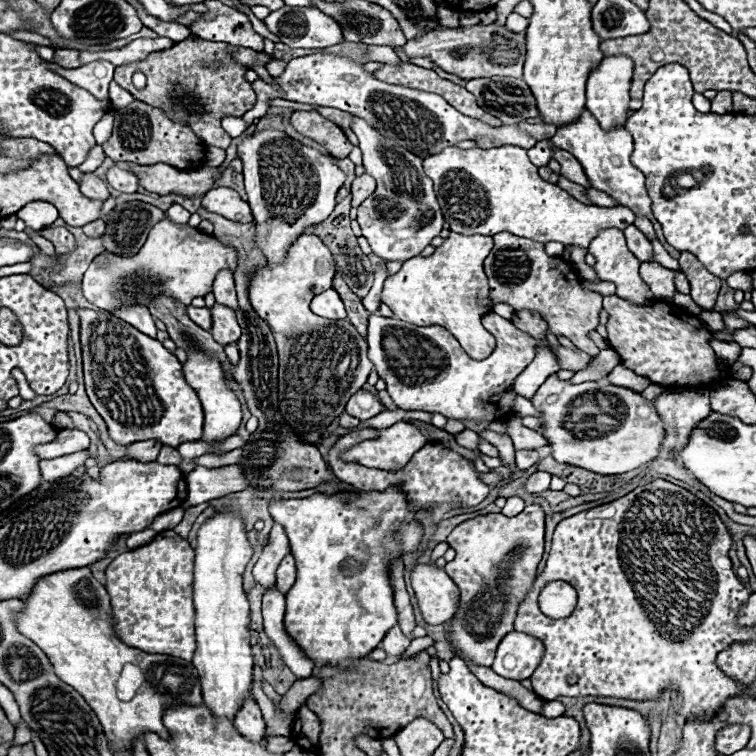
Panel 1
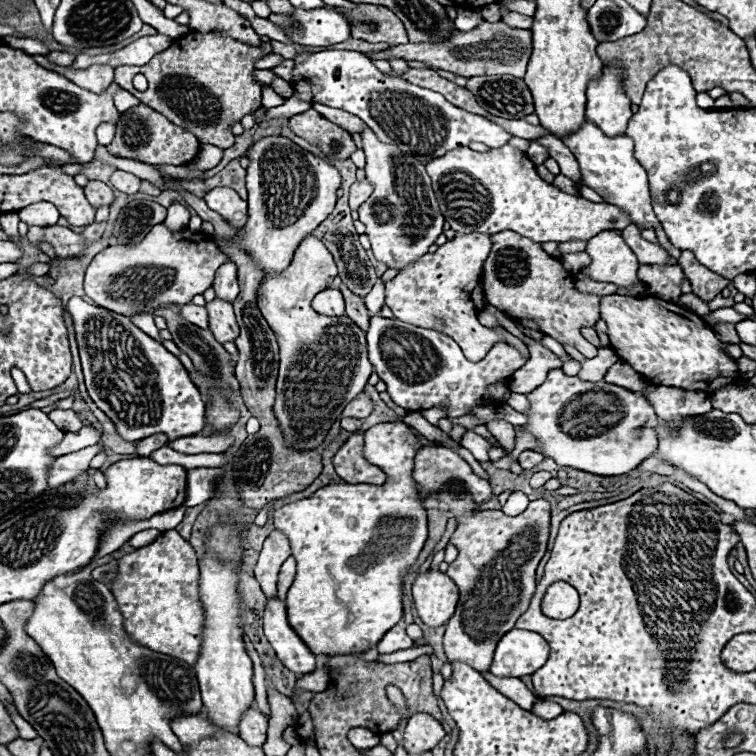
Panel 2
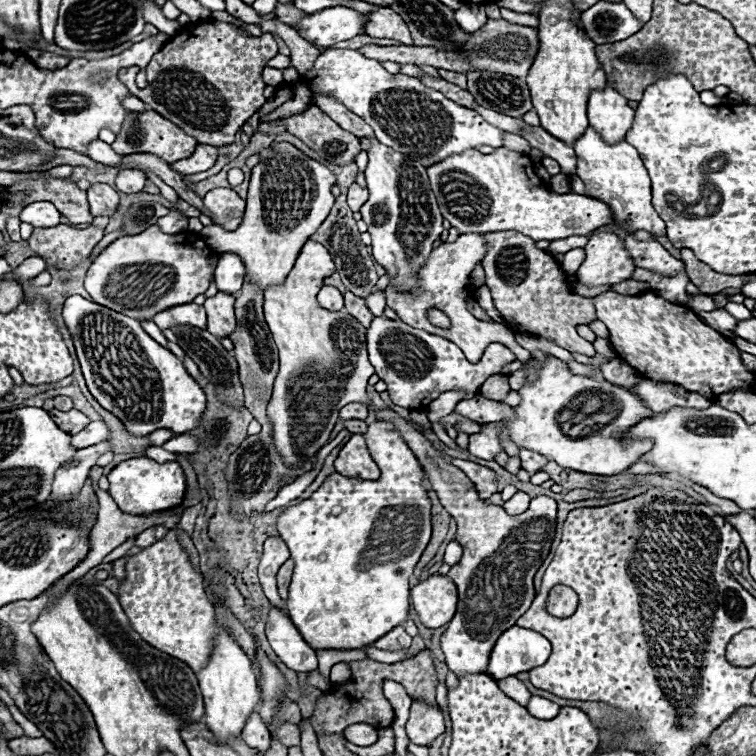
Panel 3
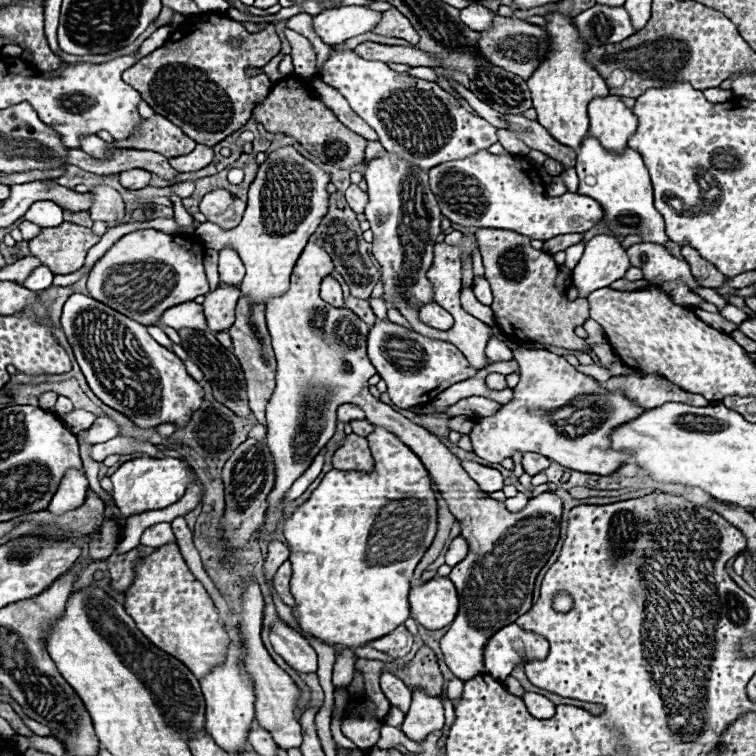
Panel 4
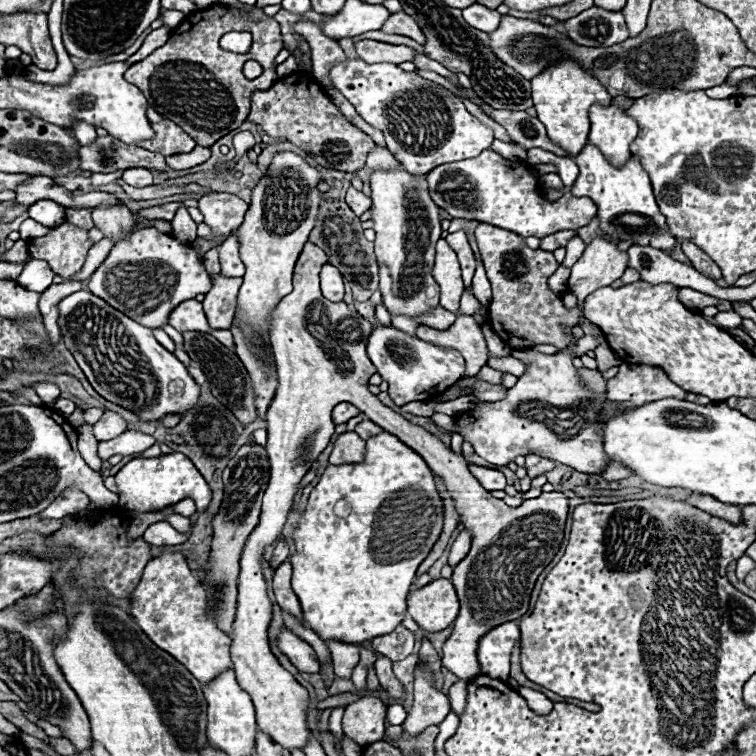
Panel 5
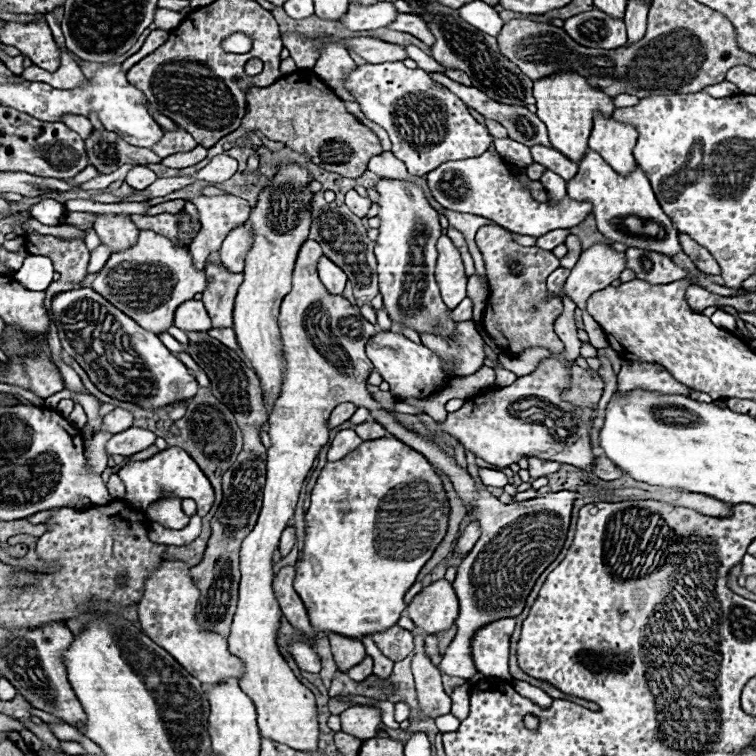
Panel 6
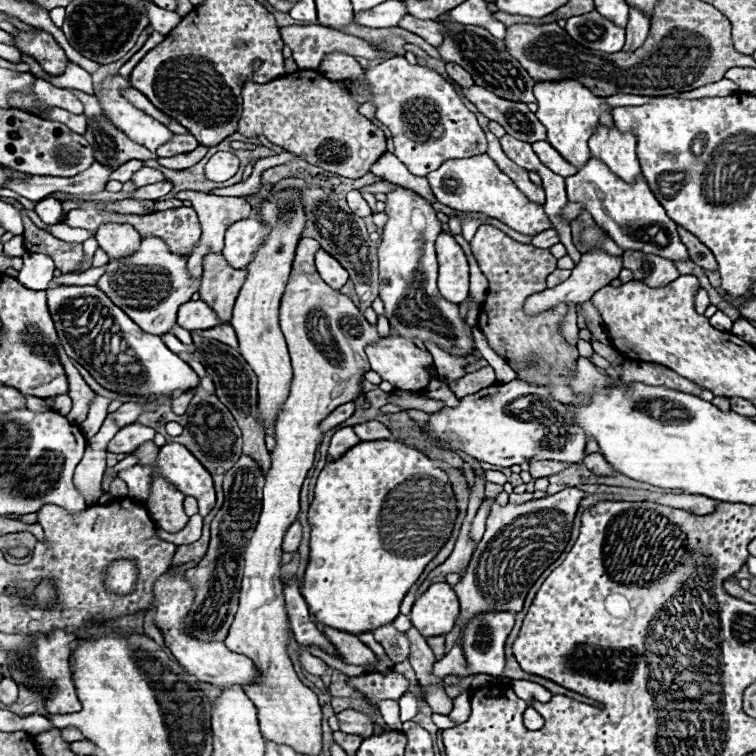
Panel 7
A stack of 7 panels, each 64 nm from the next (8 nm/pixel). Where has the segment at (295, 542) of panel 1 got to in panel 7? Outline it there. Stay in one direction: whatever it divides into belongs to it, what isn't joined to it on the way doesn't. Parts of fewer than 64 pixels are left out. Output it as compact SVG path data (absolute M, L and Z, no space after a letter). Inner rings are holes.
M398 440L360 442L342 458L328 462L320 472L314 488L314 500L308 510L308 524L312 528L310 556L300 590L308 608L312 610L310 614L320 624L348 634L362 634L372 632L378 626L392 624L398 618L402 598L416 584L426 564L438 552L438 546L430 546L426 554L414 554L414 558L406 558L406 554L394 554L394 550L386 550L386 530L380 526L382 502L386 502L386 494L390 494L394 486L402 486L402 482L410 482L410 478L414 478L414 482L418 482L418 478L434 478L434 482L442 486L442 494L452 494L452 490L446 490L448 474L434 460Z

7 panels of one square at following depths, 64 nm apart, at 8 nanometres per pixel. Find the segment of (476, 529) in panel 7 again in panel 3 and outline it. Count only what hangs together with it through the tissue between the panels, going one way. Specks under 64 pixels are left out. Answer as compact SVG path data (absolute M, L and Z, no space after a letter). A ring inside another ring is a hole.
M450 542L446 546L446 552L444 552L444 562L454 566L460 560L460 556L462 556L462 546L458 542Z

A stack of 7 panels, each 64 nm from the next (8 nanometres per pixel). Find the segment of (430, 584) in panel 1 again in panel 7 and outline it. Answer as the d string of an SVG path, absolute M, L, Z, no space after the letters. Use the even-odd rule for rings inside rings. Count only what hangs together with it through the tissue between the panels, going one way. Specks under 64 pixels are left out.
M432 584L420 598L416 598L410 620L422 636L448 634L458 618L458 598L450 584Z

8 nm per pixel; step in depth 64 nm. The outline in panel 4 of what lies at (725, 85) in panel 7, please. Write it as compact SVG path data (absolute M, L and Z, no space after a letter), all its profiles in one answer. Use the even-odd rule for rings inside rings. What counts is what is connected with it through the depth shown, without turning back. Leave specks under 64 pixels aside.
M708 88L708 90L704 90L704 98L708 100L708 102L724 102L724 100L730 100L734 94L728 90L720 90L720 88Z

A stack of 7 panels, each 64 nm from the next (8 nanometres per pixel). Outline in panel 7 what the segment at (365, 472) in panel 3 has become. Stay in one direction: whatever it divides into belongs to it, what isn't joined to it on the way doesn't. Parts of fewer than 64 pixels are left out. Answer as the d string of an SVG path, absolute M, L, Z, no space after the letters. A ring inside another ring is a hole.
M340 428L332 440L330 440L330 448L328 448L328 456L330 458L340 458L342 454L346 454L346 450L350 450L350 446L356 446L360 442L360 438L354 434L354 430L348 428Z

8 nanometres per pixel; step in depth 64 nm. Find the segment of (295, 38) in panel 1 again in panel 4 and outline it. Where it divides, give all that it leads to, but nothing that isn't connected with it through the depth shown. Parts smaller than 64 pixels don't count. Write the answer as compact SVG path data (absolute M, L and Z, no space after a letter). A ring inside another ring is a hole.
M340 6L312 16L312 28L324 44L334 46L370 32L378 24L380 16L382 12L374 12L364 6Z

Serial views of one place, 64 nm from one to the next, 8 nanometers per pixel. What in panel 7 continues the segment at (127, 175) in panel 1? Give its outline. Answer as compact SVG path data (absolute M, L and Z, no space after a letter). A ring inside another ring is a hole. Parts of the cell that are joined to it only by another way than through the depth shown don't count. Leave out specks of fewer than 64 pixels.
M142 166L138 172L134 172L132 176L132 182L136 184L136 188L140 186L148 186L148 184L154 184L154 182L162 182L166 180L162 172L158 172L156 168L148 168L148 166Z

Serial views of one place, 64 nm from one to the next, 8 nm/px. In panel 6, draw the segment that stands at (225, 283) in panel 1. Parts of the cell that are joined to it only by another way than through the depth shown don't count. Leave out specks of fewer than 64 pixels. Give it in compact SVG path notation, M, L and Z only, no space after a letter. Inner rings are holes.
M246 224L234 228L226 236L226 240L220 248L220 260L226 266L226 270L230 270L232 274L244 272L244 256L248 252L250 244L252 244L252 232L250 232L250 226L246 226Z

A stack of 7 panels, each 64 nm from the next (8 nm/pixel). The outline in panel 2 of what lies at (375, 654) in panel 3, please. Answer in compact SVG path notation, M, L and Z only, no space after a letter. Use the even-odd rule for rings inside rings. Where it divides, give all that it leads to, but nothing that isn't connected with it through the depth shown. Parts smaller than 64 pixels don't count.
M429 645L412 647L408 650L400 650L398 652L392 652L392 654L380 654L380 662L388 662L388 664L396 664L400 662L407 662L416 659L422 654L432 655L433 649Z

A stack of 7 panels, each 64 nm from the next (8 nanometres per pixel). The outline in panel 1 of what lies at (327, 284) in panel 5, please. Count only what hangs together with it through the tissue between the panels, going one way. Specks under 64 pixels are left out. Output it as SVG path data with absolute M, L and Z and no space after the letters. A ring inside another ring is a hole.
M332 288L318 294L312 300L312 312L322 318L330 318L330 320L346 320L344 304L342 304L340 296L336 294L336 290L332 290Z

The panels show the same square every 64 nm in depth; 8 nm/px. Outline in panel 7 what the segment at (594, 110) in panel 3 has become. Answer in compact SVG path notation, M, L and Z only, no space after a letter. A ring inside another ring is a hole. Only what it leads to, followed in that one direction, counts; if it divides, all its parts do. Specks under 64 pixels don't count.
M598 126L588 142L592 156L602 160L624 182L634 182L642 174L636 158L636 138L632 132L622 132L616 126Z

